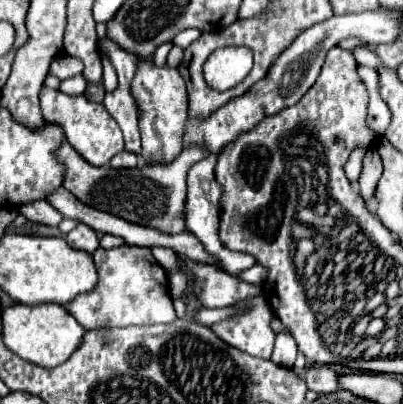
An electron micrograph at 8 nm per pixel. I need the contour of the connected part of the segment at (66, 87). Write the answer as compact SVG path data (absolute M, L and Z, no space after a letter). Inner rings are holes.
M78 74L78 76L72 76L72 78L66 78L66 80L62 80L60 90L66 92L66 94L74 94L74 96L84 94L84 90L86 90L86 80L84 80L80 74Z

